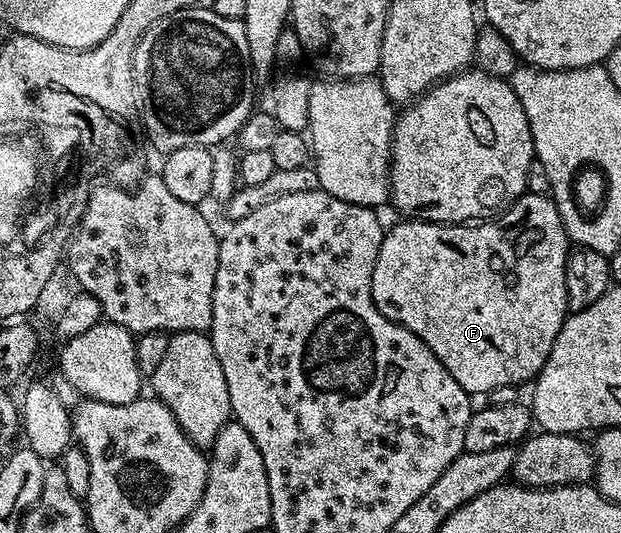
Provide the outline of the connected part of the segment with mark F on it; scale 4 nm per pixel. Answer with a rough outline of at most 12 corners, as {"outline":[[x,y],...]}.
{"outline":[[531,228],[385,229],[374,305],[471,394],[533,381],[572,245]]}

